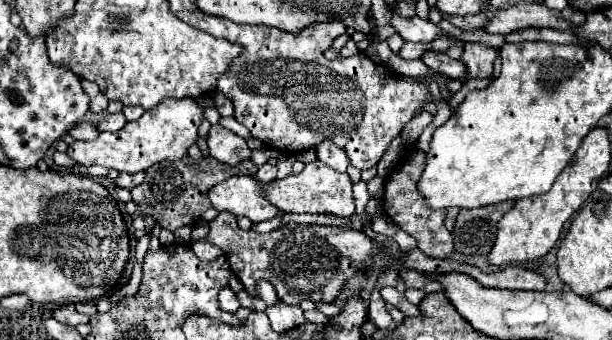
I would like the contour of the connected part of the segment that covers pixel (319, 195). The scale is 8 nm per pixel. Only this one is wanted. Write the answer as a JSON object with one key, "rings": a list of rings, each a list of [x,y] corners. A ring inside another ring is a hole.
{"rings":[[[320,161],[308,163],[302,173],[274,179],[262,187],[264,197],[284,213],[332,213],[336,217],[350,217],[354,213],[352,183],[346,173],[336,173]]]}

